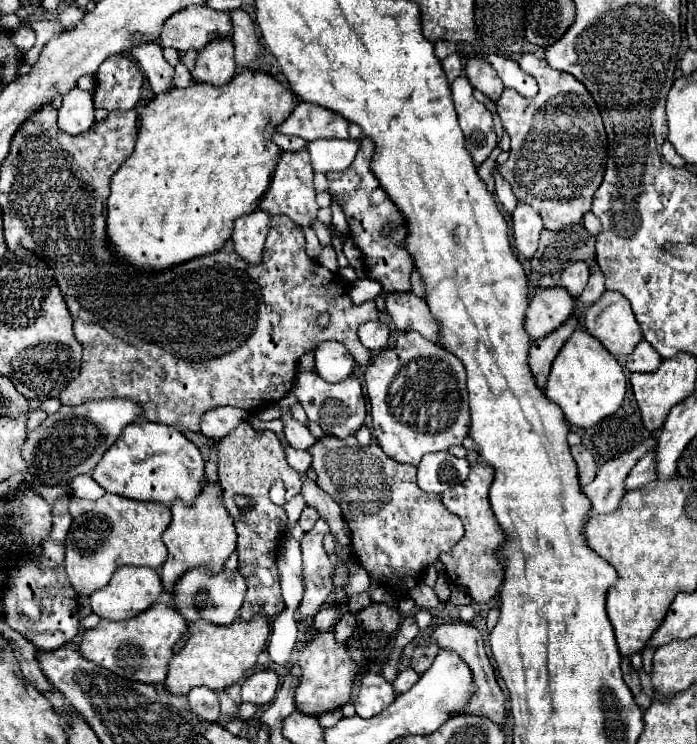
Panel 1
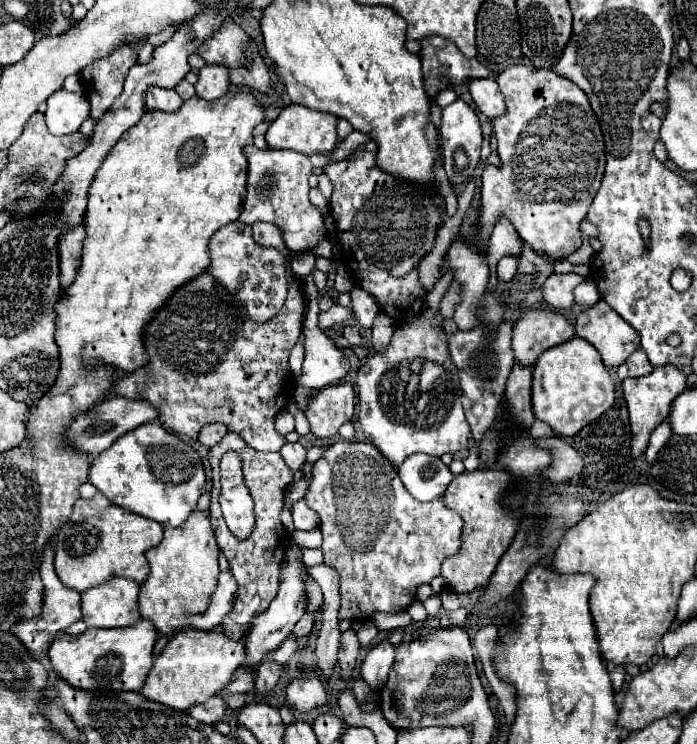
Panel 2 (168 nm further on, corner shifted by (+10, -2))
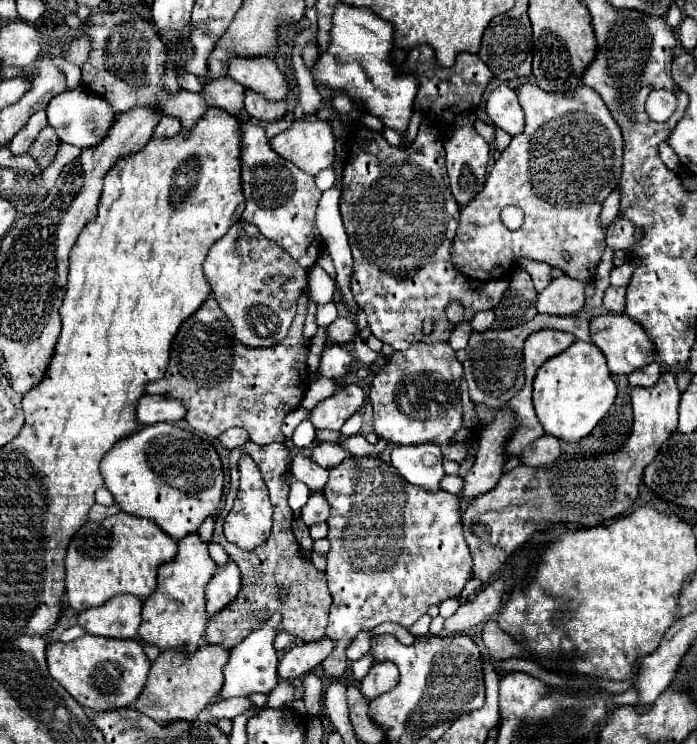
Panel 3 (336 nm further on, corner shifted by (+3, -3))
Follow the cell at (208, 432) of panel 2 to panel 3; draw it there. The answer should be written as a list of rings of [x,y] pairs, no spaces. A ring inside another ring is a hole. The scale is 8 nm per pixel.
[[[228,429],[220,435],[220,443],[228,449],[242,447],[246,441],[250,441],[250,437],[248,437],[248,431],[244,431],[244,429]]]

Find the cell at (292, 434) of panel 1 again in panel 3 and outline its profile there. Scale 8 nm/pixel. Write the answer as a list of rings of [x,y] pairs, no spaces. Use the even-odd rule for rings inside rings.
[[[298,453],[294,459],[292,459],[292,473],[296,479],[304,481],[310,491],[322,491],[326,481],[328,481],[328,469],[312,463],[310,457],[306,457],[304,453]]]

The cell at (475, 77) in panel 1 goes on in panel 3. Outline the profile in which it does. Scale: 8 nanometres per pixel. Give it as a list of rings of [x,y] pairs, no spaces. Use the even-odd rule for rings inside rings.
[[[506,83],[498,85],[486,99],[486,111],[496,127],[508,135],[520,135],[524,131],[524,111],[518,103],[518,95]]]

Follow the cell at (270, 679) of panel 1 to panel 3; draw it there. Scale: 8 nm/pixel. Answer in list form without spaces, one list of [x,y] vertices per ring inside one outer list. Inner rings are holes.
[[[326,637],[304,643],[304,645],[294,645],[282,657],[282,661],[278,665],[278,675],[282,679],[294,681],[294,679],[310,673],[316,665],[320,665],[330,655],[330,651],[332,651],[332,641]]]

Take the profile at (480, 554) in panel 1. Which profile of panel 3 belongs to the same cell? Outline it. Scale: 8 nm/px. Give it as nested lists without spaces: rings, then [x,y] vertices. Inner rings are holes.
[[[662,373],[654,387],[632,389],[634,427],[630,439],[612,453],[602,453],[592,459],[576,457],[550,467],[518,465],[504,473],[496,491],[480,495],[472,501],[464,515],[464,539],[474,559],[474,577],[488,581],[508,559],[538,531],[538,521],[570,523],[576,527],[598,527],[624,511],[636,501],[642,471],[654,461],[660,445],[676,431],[680,391],[672,373]]]

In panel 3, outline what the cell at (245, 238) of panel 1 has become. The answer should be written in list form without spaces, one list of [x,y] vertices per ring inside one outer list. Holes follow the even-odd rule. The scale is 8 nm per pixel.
[[[238,221],[212,245],[202,267],[212,297],[230,321],[234,339],[256,349],[274,347],[284,341],[308,275],[280,245],[264,239],[250,223]]]

